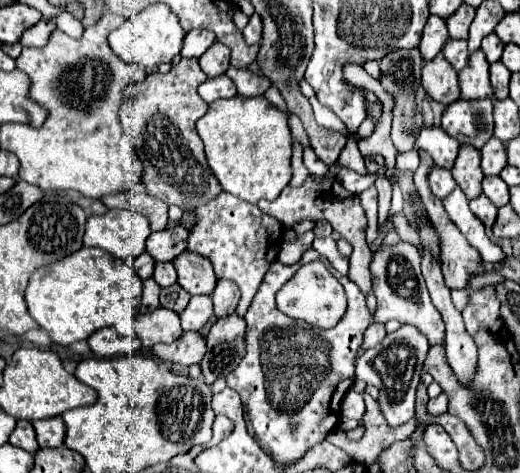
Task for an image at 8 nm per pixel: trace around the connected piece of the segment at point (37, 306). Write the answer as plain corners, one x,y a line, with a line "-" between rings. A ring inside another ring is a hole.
83,246
77,254
71,254
61,262
39,268
31,276
31,282
27,288
27,308
33,320
53,338
53,342
69,346
77,340
87,340
95,330
113,326
119,318
135,316
141,304
141,288
143,288
143,282
131,266
113,258
107,250

